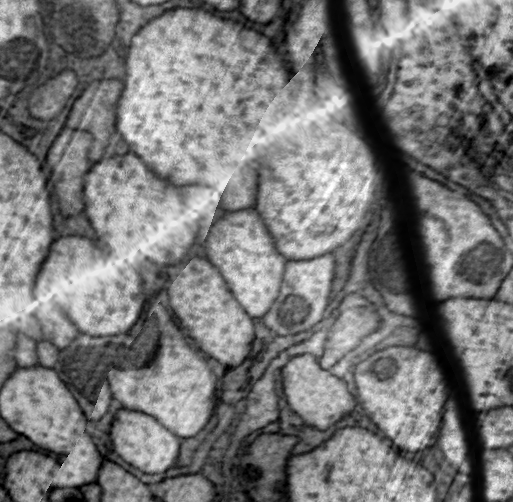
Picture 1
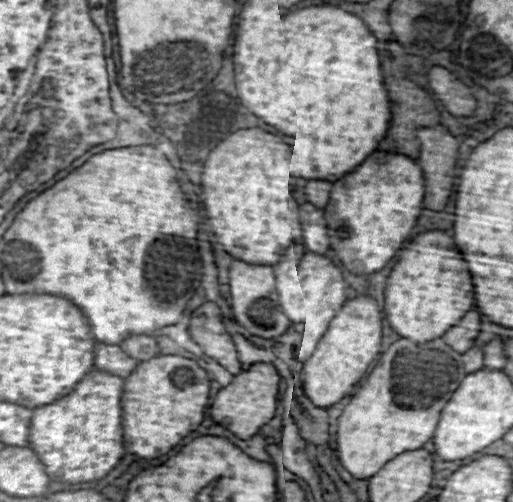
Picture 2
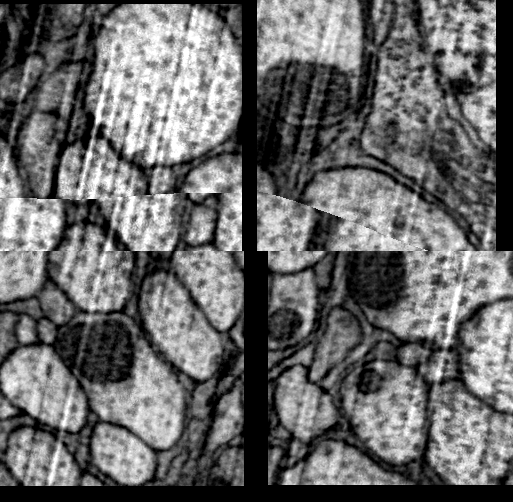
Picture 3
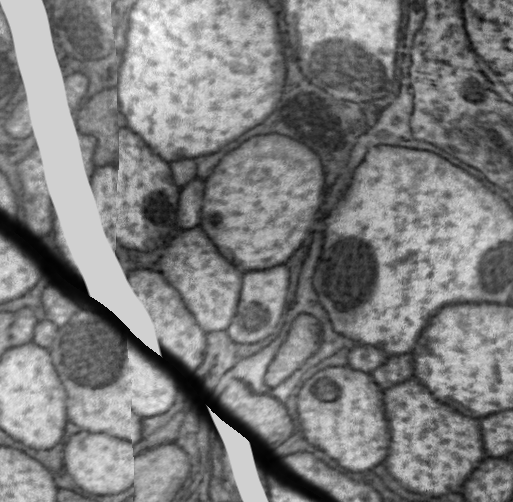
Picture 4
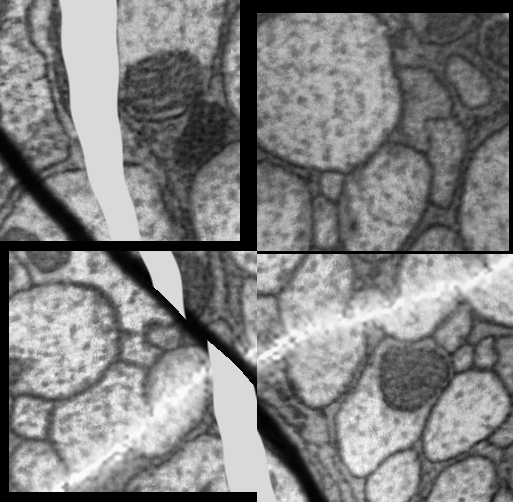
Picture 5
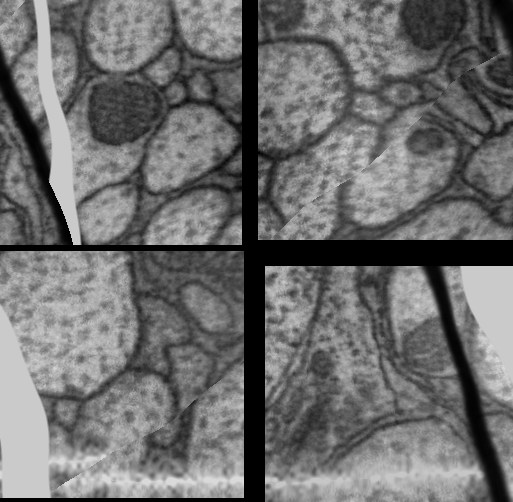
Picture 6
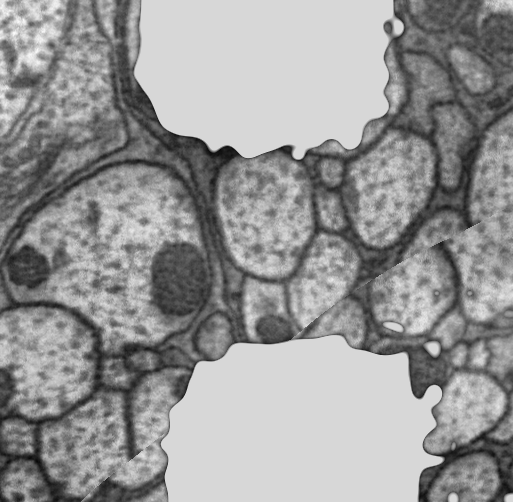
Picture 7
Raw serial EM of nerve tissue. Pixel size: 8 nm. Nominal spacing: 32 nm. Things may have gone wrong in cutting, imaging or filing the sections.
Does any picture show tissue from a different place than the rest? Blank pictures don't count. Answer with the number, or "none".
none

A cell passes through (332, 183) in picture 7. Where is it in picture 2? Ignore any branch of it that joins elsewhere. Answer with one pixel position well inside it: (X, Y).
(317, 193)

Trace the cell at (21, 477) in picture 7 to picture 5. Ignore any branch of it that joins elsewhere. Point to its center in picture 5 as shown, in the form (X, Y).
(35, 470)

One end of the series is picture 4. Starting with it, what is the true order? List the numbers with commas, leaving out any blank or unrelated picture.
4, 6, 2, 5, 1, 3, 7

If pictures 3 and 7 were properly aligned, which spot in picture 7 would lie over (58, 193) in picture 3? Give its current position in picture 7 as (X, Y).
(433, 183)

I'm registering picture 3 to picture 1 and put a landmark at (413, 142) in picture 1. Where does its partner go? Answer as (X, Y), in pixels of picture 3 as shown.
(394, 154)

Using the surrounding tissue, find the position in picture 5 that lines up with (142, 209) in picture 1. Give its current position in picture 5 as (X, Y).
(377, 199)

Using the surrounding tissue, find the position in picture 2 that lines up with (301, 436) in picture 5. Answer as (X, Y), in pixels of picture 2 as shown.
(302, 437)

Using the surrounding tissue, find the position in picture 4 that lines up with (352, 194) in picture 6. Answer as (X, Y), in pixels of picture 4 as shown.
(381, 437)

